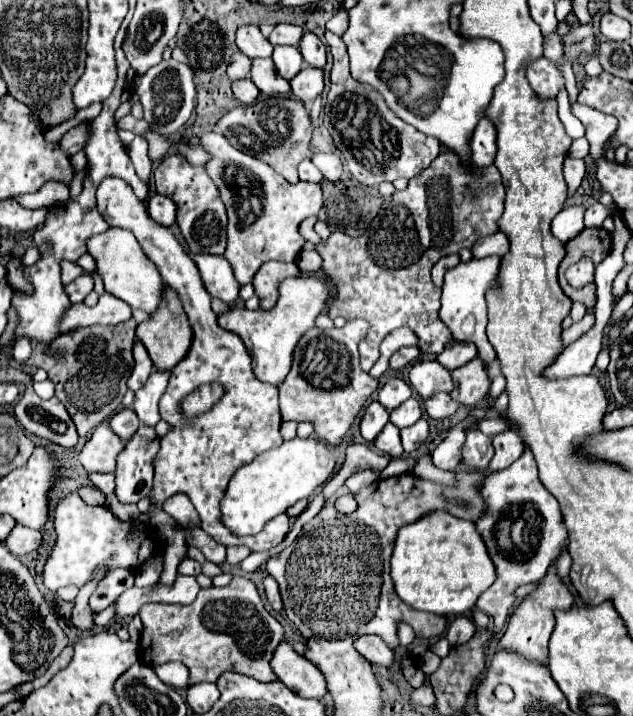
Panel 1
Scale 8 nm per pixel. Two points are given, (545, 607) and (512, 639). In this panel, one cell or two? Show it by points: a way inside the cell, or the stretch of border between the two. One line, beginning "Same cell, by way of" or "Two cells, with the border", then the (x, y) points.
Same cell, by way of (527, 623)

